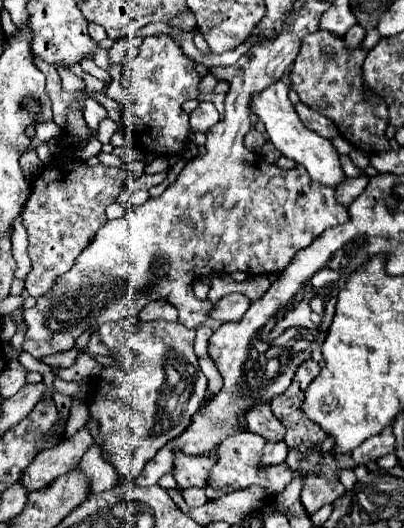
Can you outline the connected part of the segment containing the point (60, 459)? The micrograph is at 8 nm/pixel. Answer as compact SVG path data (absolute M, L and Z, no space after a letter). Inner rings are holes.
M82 427L74 437L64 439L62 443L54 445L52 449L42 451L24 471L20 483L22 487L32 493L48 487L56 477L72 471L78 467L84 451L94 443L90 437L88 427Z

